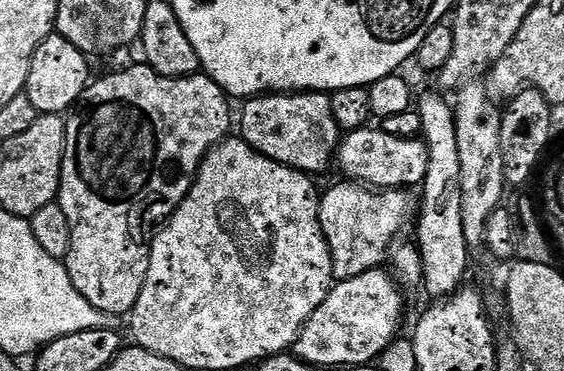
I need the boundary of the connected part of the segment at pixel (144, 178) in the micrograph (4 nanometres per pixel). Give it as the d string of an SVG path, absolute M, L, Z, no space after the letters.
M139 63L134 65L131 69L122 69L119 73L110 73L107 77L91 80L90 84L87 85L86 90L83 91L80 100L74 104L72 112L66 117L66 150L64 151L64 159L62 160L62 182L58 188L58 196L56 198L57 205L64 211L64 215L68 219L68 227L71 229L71 243L68 247L67 255L64 258L64 264L68 275L72 279L72 287L76 287L76 291L80 293L88 301L92 303L92 307L96 307L96 311L104 311L110 313L113 317L121 318L123 315L129 315L129 313L136 307L136 299L140 299L140 291L144 291L144 279L148 279L148 263L150 262L150 244L154 242L154 235L158 232L159 228L169 221L170 216L180 207L180 203L188 195L188 191L194 186L194 177L198 173L198 168L202 166L202 160L205 159L207 153L210 152L214 146L220 144L220 142L227 140L228 134L226 133L232 129L232 117L230 121L230 105L231 102L228 100L228 94L223 91L212 78L207 77L205 72L199 71L193 73L190 77L165 77L160 75L156 70L150 68L145 63Z

